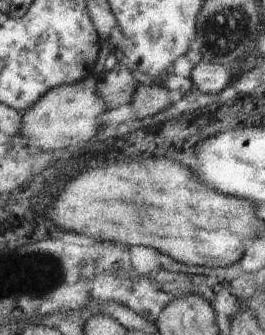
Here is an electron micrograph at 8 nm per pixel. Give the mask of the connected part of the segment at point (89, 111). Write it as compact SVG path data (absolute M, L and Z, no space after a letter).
M98 74L89 75L83 82L60 86L41 95L39 102L22 113L23 124L20 136L29 139L29 150L35 148L43 152L67 150L81 142L88 142L102 131L100 119L109 107L98 94Z

